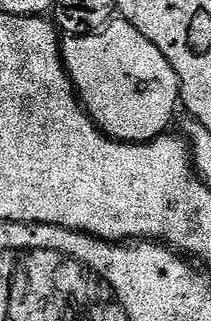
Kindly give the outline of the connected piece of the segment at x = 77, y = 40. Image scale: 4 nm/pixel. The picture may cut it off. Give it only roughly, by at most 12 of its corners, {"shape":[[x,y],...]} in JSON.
{"shape":[[130,22],[61,39],[78,100],[115,142],[180,110],[178,74]]}

